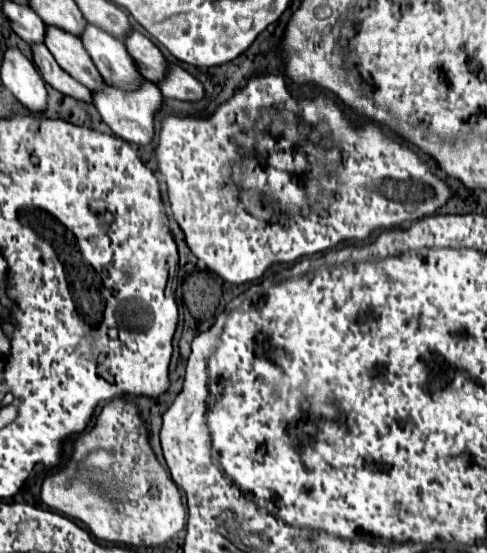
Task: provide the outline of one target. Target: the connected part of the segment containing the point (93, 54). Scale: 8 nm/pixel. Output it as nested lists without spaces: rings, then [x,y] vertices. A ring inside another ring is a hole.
[[[86,24],[80,40],[104,80],[112,80],[112,84],[124,84],[124,88],[132,88],[132,84],[136,84],[134,80],[142,80],[134,60],[118,38],[94,24]]]

